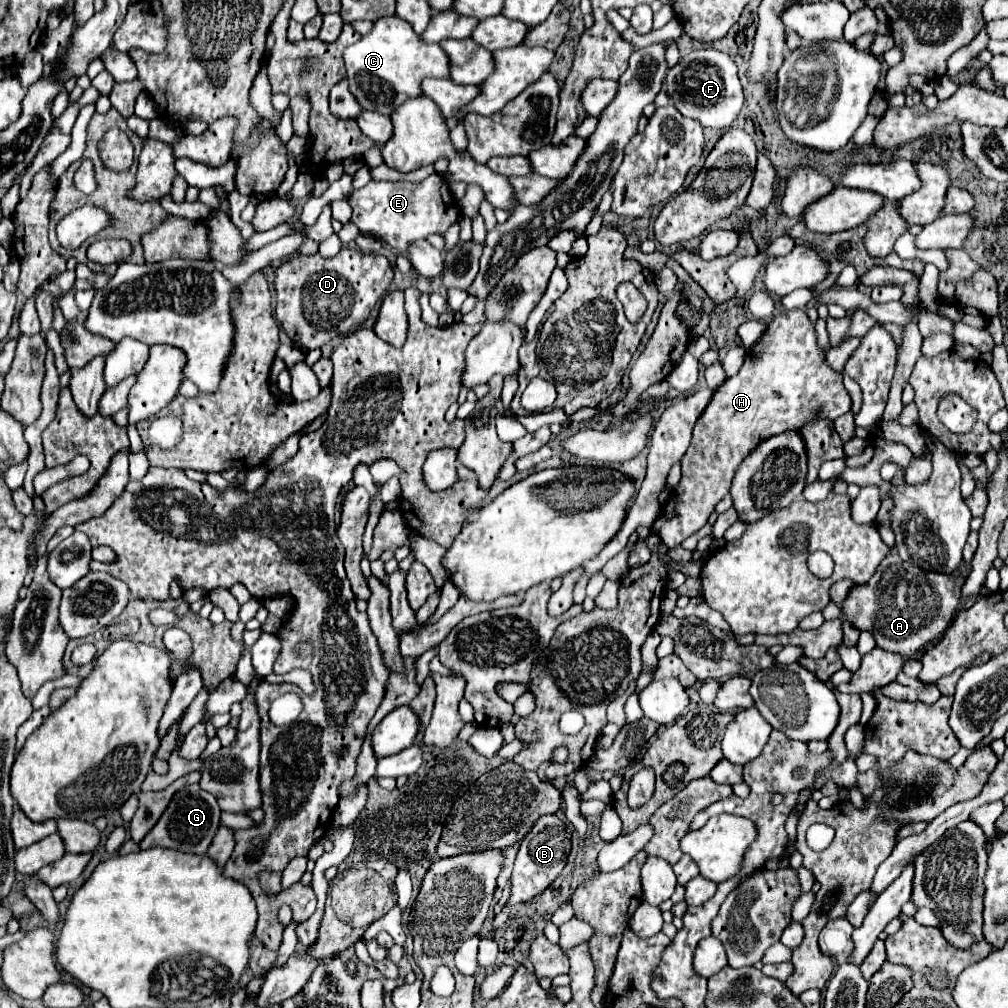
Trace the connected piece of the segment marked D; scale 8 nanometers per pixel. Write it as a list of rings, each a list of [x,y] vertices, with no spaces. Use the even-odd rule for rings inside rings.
[[[343,248],[333,258],[293,256],[277,268],[275,316],[287,336],[303,350],[315,350],[333,338],[347,334],[355,324],[363,324],[371,308],[393,282],[393,268],[381,254],[363,254],[361,250]]]

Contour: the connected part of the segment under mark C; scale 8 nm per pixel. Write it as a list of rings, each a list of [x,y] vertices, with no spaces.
[[[387,16],[373,22],[369,34],[361,36],[359,42],[347,46],[343,52],[349,90],[363,110],[373,110],[389,116],[407,98],[421,96],[421,80],[427,76],[447,78],[449,58],[439,44],[427,44],[417,36],[407,22],[399,16]]]

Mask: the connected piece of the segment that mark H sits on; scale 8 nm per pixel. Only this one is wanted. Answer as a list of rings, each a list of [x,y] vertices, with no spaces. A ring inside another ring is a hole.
[[[805,310],[775,314],[763,338],[747,352],[741,370],[733,378],[725,380],[725,384],[719,390],[715,390],[709,406],[695,422],[691,446],[681,460],[683,476],[677,488],[673,490],[673,496],[669,496],[667,504],[661,506],[661,512],[651,526],[651,532],[657,534],[667,548],[679,546],[685,538],[689,538],[691,534],[695,534],[699,528],[707,524],[717,502],[725,494],[729,494],[731,480],[737,466],[747,458],[749,452],[753,452],[759,446],[761,440],[769,438],[771,434],[781,434],[785,430],[799,430],[815,414],[835,420],[847,414],[849,410],[851,410],[851,396],[843,386],[843,376],[827,366],[825,352],[819,350],[815,342],[815,328],[809,322]]]

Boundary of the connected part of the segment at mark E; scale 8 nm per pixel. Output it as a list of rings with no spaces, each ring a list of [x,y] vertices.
[[[437,172],[419,184],[371,180],[367,186],[353,190],[349,196],[349,204],[353,208],[351,222],[361,234],[375,236],[387,242],[391,248],[407,252],[411,242],[427,238],[433,232],[445,234],[445,230],[459,220],[459,206],[447,188],[449,186]]]

